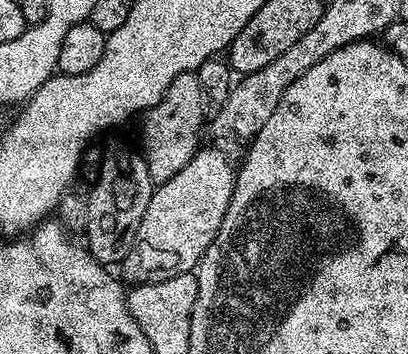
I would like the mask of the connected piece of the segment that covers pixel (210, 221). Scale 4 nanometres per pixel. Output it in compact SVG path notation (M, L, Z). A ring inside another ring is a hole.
M204 146L194 154L194 158L190 158L190 162L186 166L182 166L182 170L178 170L178 174L174 174L174 178L155 185L150 198L150 206L146 206L146 214L142 214L142 226L138 226L134 246L130 246L130 254L126 254L124 259L122 271L124 271L125 277L123 276L123 279L132 286L157 284L166 282L166 278L174 278L178 274L193 271L199 264L202 254L206 254L210 242L214 242L214 238L222 226L222 218L226 214L226 210L230 206L230 198L234 194L236 173L237 169L234 164L232 168L226 153Z

